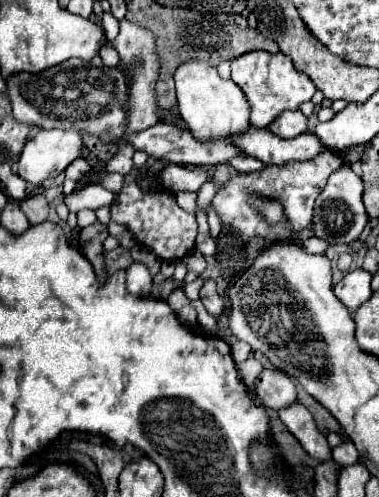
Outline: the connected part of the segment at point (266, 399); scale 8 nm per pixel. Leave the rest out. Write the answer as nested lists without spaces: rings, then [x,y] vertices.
[[[262,370],[256,380],[256,396],[264,406],[280,410],[296,402],[296,384],[280,370]]]

